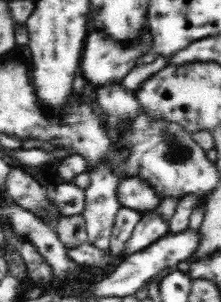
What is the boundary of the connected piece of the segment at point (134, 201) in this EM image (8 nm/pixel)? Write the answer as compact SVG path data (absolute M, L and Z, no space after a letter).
M136 174L124 179L118 185L118 199L121 206L135 211L154 210L163 197L150 185L150 181Z

